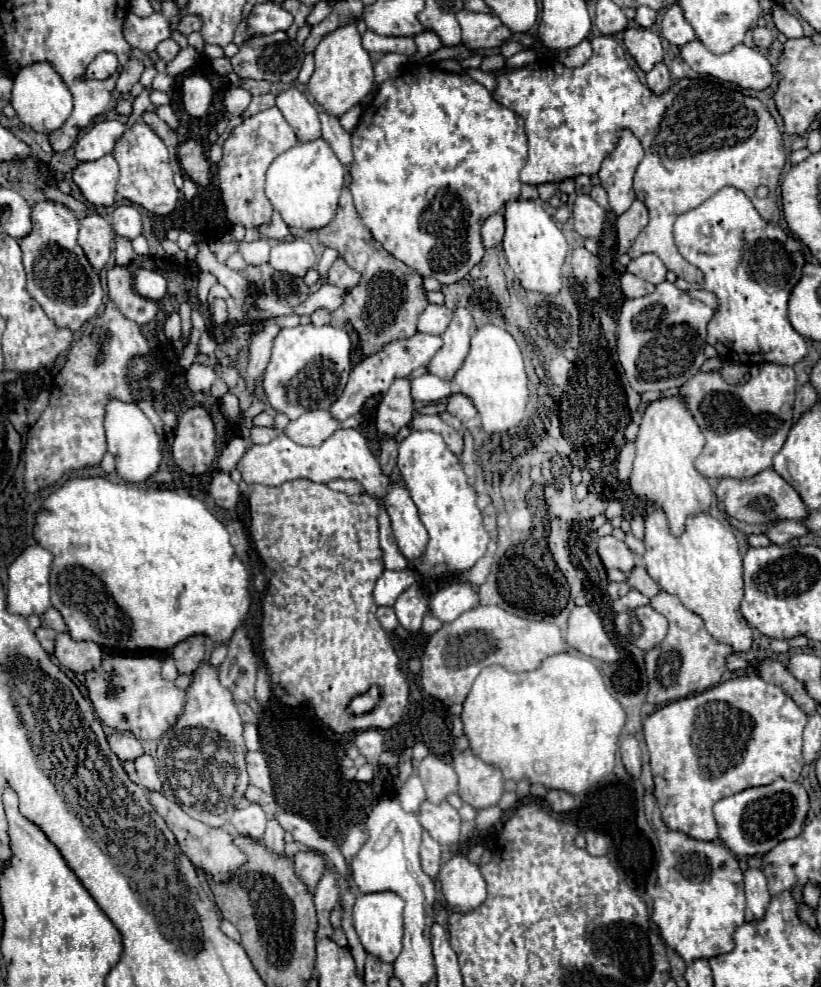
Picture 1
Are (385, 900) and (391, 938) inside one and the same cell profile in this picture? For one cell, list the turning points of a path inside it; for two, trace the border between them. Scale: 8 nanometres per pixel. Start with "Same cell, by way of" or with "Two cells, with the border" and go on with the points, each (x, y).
Same cell, by way of (391, 932)

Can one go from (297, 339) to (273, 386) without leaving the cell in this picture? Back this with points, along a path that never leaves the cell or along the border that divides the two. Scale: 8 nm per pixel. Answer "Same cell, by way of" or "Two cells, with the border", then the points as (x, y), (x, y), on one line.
Same cell, by way of (290, 364)

